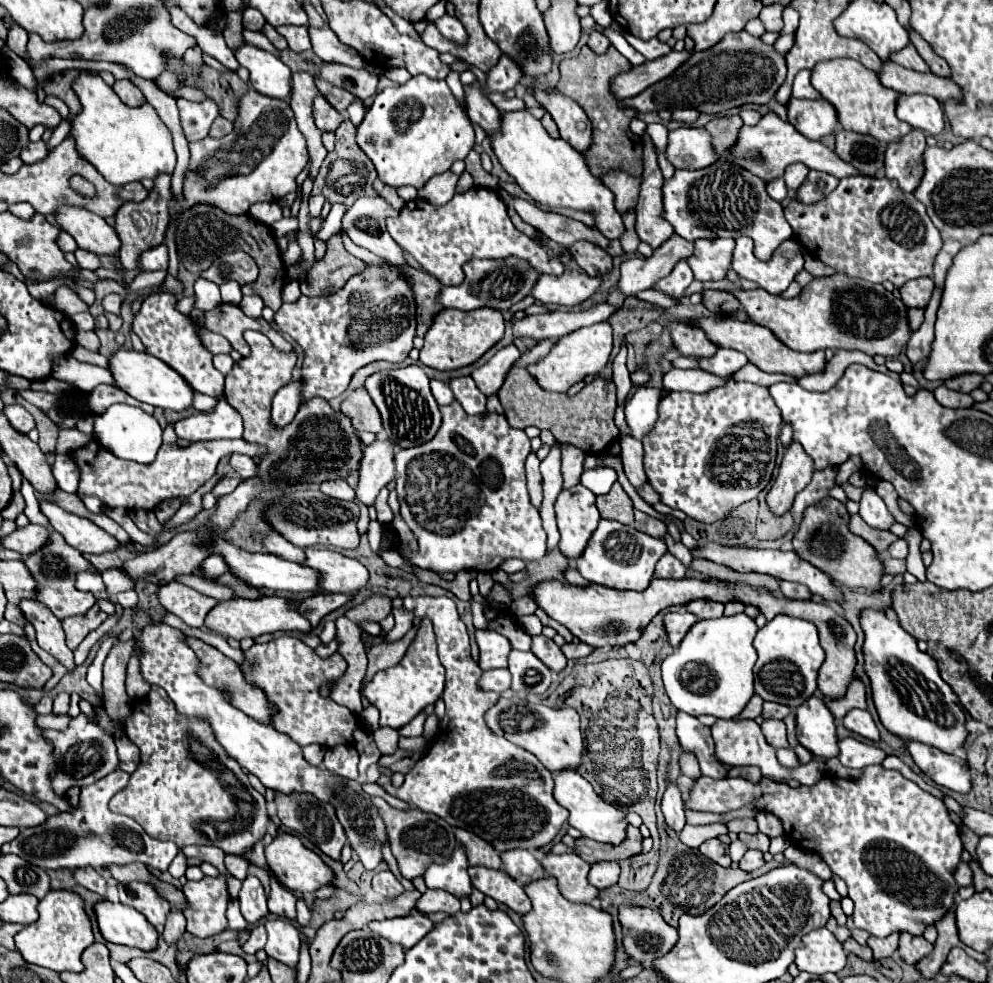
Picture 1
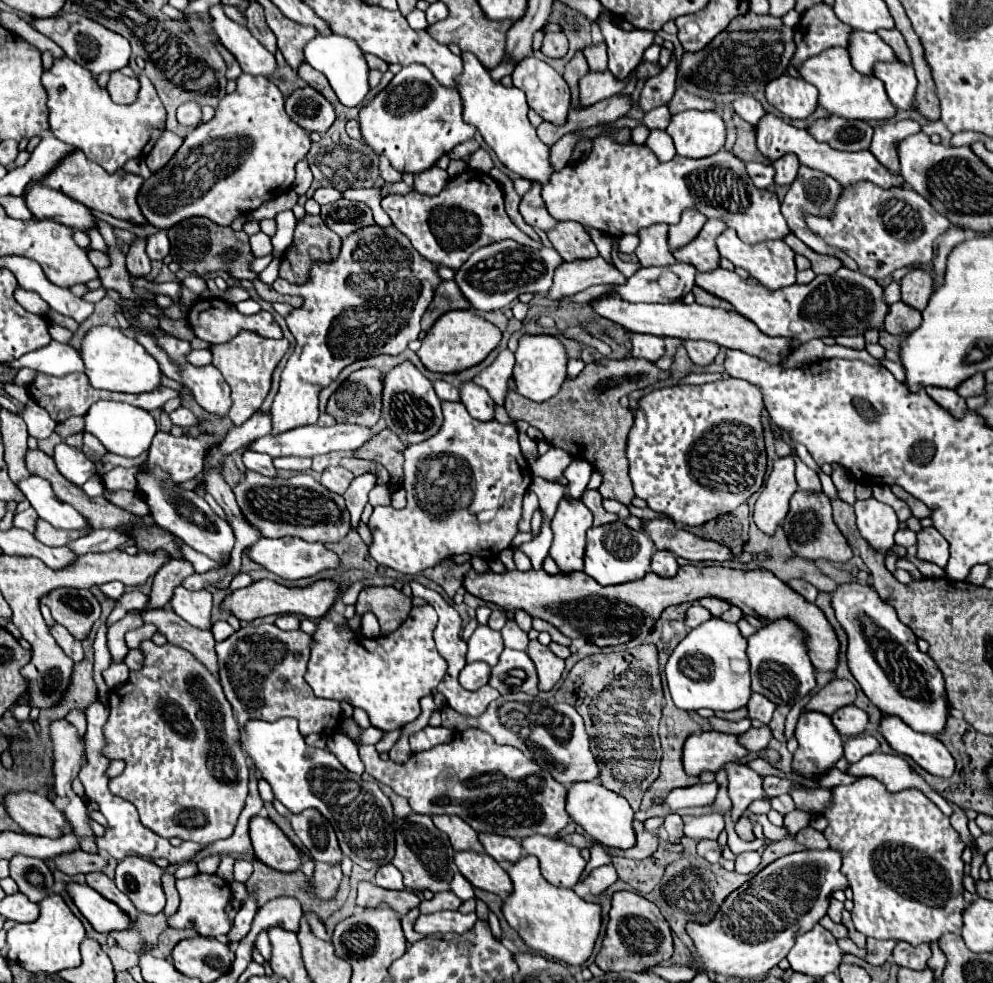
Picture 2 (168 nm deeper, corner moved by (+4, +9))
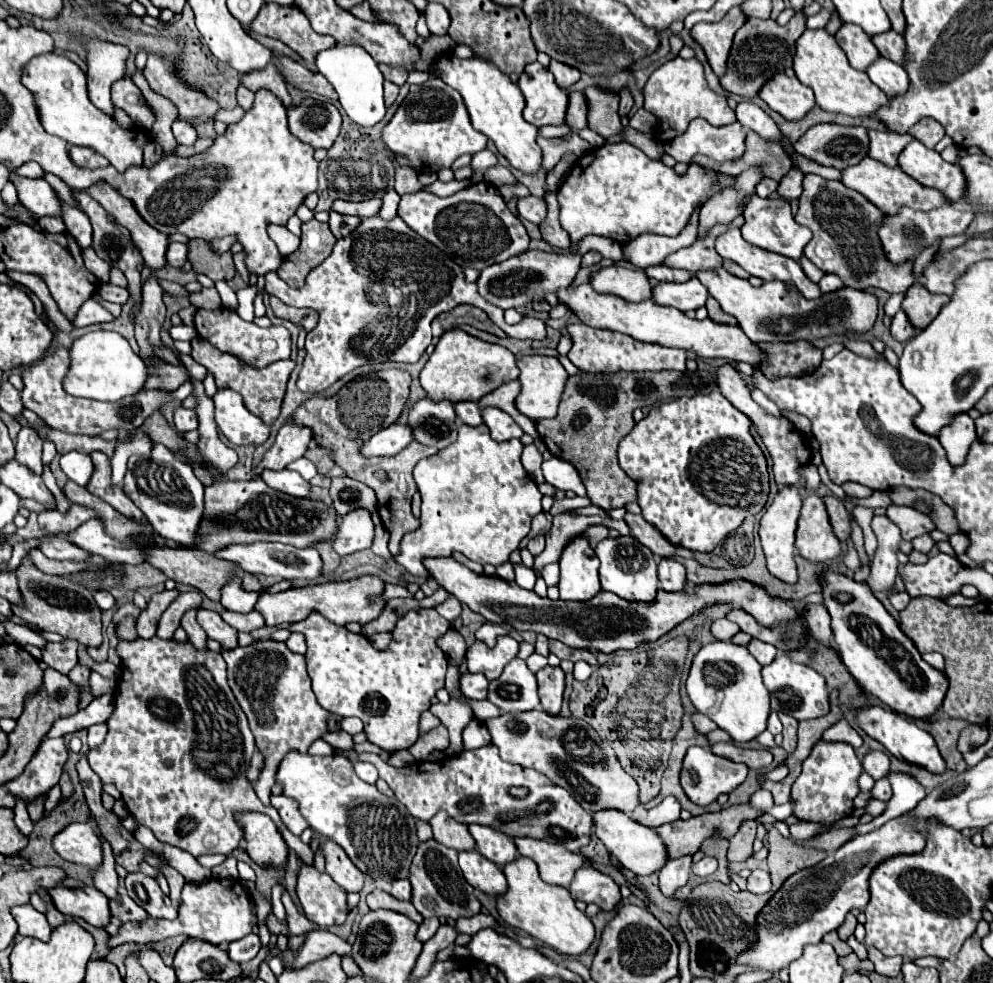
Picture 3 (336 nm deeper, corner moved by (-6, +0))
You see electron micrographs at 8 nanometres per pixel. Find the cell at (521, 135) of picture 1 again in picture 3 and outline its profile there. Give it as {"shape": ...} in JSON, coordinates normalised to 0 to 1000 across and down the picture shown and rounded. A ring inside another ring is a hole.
{"shape":[[[446,56],[440,60],[442,76],[450,86],[460,91],[470,107],[470,113],[474,117],[474,125],[480,133],[488,135],[501,150],[501,154],[511,160],[511,164],[531,176],[537,178],[545,174],[545,154],[541,148],[543,131],[527,121],[527,95],[521,86],[513,82],[511,76],[507,76],[498,66],[488,64],[484,60],[460,60],[456,56]]]}

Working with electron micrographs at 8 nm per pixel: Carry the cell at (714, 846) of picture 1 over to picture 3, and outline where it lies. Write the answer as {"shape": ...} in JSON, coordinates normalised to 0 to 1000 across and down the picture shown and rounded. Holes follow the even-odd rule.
{"shape":[[[710,870],[706,876],[702,876],[698,880],[698,888],[704,890],[704,892],[712,892],[712,890],[720,888],[720,884],[722,884],[722,874],[714,872],[714,870]]]}

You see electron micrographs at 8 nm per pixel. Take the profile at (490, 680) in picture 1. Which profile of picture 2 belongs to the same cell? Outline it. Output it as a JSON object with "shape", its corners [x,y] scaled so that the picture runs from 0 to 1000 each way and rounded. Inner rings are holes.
{"shape":[[[476,673],[470,675],[464,686],[462,686],[462,696],[468,702],[482,702],[484,698],[488,698],[492,694],[492,678],[488,678],[488,673]]]}

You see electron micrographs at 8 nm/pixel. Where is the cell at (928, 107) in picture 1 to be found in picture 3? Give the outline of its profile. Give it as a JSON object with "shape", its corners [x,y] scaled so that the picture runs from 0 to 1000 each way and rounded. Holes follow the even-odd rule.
{"shape":[[[883,60],[875,70],[873,70],[873,76],[875,80],[887,89],[895,99],[909,99],[911,93],[915,91],[915,76],[913,72],[903,66],[903,64],[897,64],[895,60]]]}

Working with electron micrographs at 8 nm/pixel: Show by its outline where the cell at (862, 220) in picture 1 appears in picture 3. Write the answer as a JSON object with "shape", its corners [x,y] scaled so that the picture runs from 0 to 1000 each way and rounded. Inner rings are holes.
{"shape":[[[950,209],[942,215],[921,215],[917,211],[907,211],[901,219],[889,219],[889,225],[883,229],[883,239],[895,268],[917,268],[932,251],[940,249],[958,239],[968,239],[982,219],[978,215],[968,215],[958,209]]]}

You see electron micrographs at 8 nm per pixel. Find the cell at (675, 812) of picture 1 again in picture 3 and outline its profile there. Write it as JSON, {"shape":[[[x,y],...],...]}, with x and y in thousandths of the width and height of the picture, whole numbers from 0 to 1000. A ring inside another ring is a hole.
{"shape":[[[688,870],[684,874],[672,876],[670,882],[664,886],[664,902],[672,913],[678,913],[680,904],[690,900],[696,890],[696,870]]]}

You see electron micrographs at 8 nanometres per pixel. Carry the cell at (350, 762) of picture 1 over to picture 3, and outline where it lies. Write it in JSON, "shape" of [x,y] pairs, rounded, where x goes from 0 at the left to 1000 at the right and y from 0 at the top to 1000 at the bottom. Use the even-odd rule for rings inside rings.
{"shape":[[[360,774],[360,776],[358,776],[358,786],[360,786],[362,792],[366,792],[368,797],[378,799],[378,795],[380,795],[380,784],[378,784],[378,780],[376,780],[374,776],[364,776],[364,774]]]}

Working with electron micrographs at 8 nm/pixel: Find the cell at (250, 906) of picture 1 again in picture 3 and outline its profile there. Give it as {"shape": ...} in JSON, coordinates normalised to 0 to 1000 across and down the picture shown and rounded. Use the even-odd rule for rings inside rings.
{"shape":[[[249,951],[241,957],[233,957],[231,959],[231,974],[239,980],[247,980],[247,978],[253,978],[263,965],[263,957],[261,957],[261,951]]]}

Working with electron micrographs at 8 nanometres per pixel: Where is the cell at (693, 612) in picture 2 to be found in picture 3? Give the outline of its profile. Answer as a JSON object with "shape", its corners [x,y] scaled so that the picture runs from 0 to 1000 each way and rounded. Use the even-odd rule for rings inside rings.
{"shape":[[[722,630],[722,632],[718,632],[718,636],[716,636],[716,644],[718,644],[720,650],[734,652],[740,644],[744,644],[744,636],[742,636],[742,634],[736,634],[734,630]]]}

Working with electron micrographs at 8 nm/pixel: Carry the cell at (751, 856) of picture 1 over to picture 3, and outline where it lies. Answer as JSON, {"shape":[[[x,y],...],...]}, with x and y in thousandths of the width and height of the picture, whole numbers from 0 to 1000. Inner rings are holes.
{"shape":[[[760,884],[756,886],[754,894],[752,894],[752,904],[756,908],[770,908],[776,904],[776,894],[774,894],[774,888],[768,886],[768,884]]]}

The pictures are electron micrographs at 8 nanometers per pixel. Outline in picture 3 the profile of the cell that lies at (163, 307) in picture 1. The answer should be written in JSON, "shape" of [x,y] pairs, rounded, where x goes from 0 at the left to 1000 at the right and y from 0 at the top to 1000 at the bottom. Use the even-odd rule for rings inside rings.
{"shape":[[[229,394],[219,396],[215,408],[219,434],[235,453],[261,453],[271,445],[271,434],[263,430],[261,424],[251,420],[241,400]]]}

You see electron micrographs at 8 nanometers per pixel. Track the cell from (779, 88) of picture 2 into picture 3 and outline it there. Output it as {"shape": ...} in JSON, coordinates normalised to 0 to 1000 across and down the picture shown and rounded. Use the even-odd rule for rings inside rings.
{"shape":[[[791,74],[780,76],[768,86],[764,99],[795,123],[807,123],[821,109],[819,93],[805,80],[795,80]]]}

